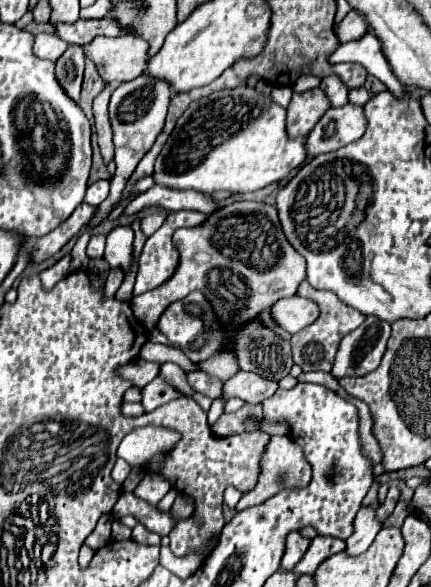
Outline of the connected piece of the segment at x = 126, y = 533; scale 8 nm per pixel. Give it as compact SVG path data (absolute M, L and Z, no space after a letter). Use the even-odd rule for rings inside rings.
M115 519L111 528L111 537L114 540L128 540L131 538L132 529L121 524L119 519Z

